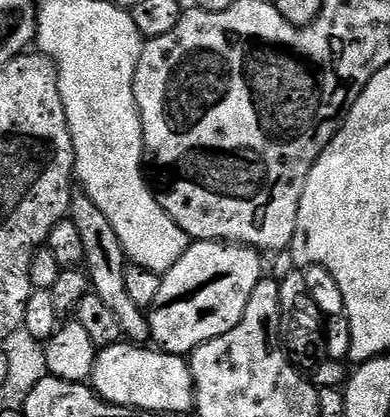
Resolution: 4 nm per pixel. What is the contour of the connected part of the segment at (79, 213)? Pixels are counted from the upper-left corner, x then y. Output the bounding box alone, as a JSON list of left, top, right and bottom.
[69,193,151,345]

